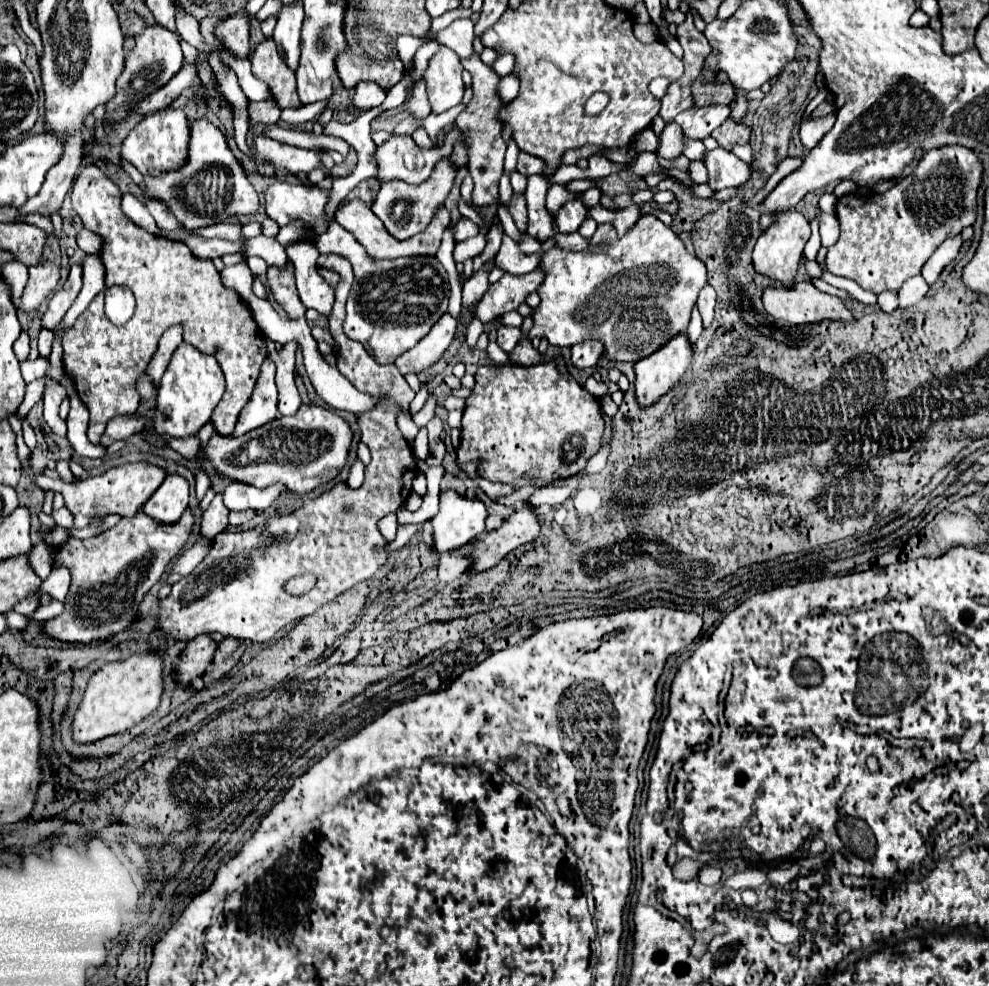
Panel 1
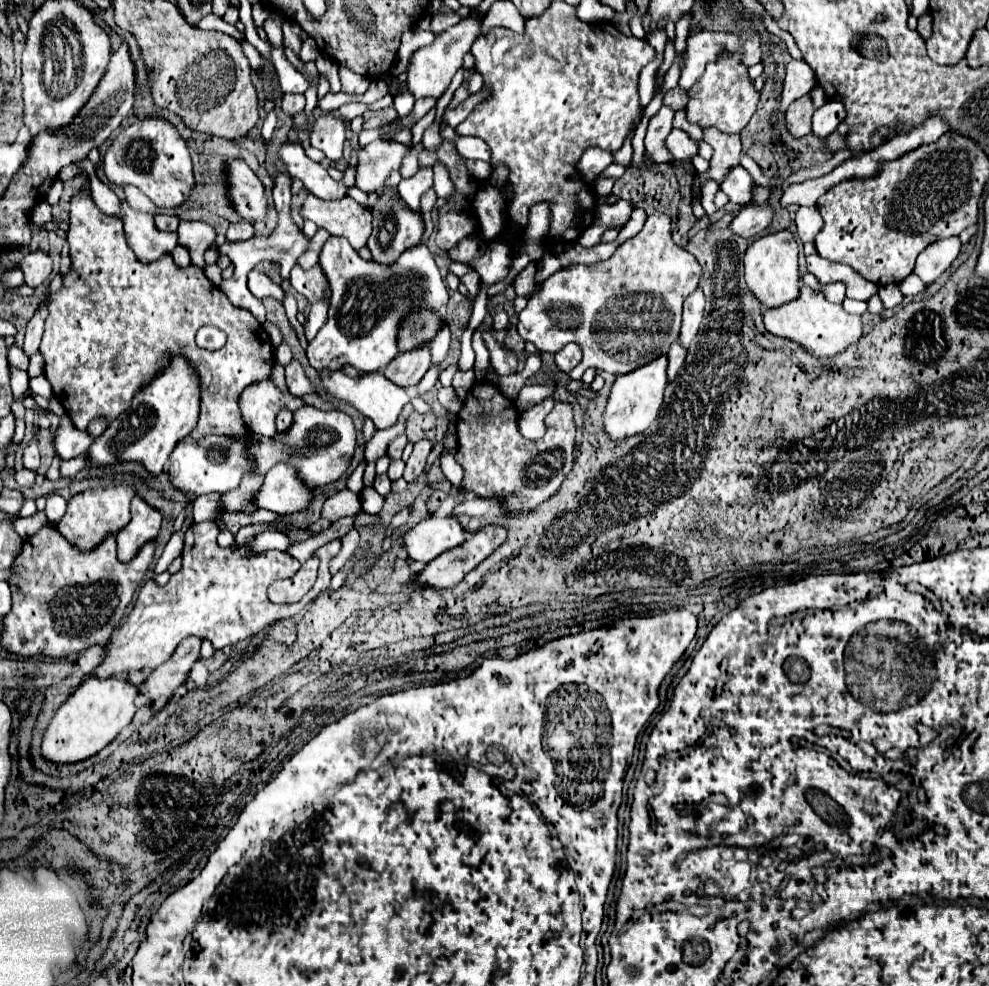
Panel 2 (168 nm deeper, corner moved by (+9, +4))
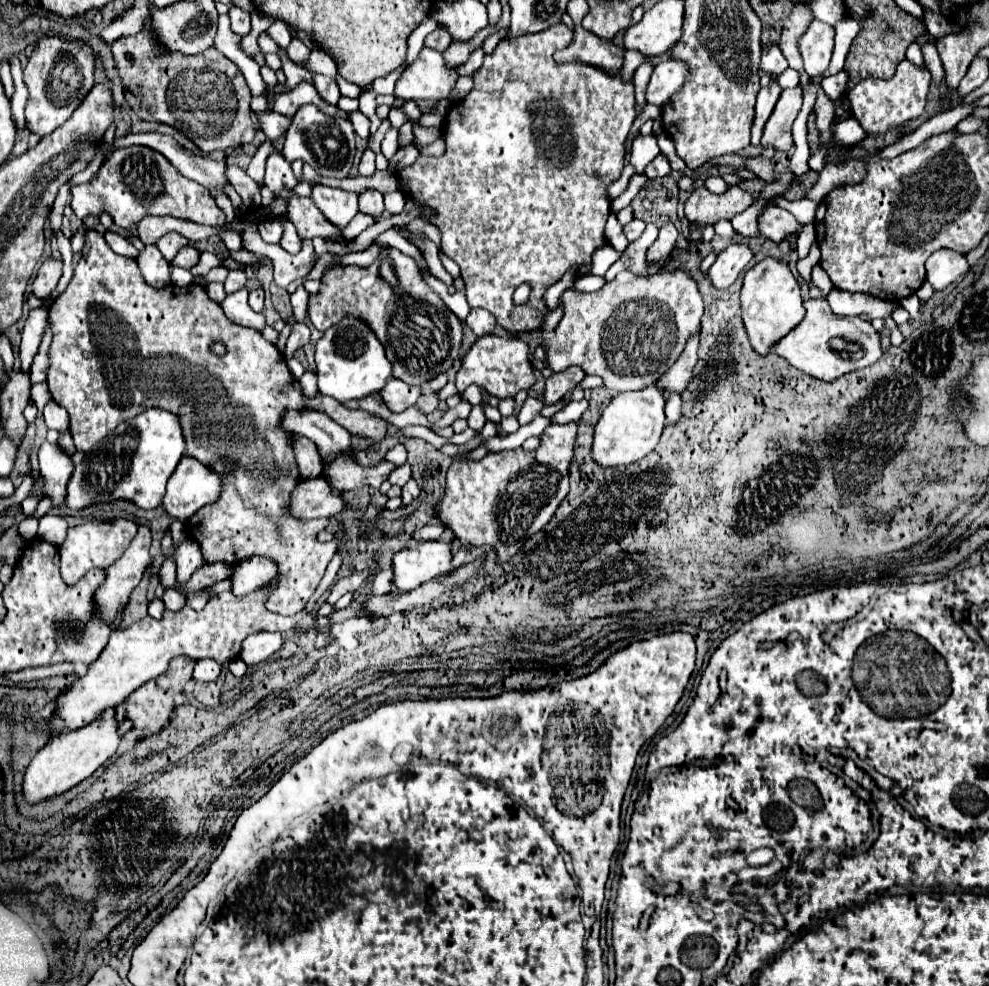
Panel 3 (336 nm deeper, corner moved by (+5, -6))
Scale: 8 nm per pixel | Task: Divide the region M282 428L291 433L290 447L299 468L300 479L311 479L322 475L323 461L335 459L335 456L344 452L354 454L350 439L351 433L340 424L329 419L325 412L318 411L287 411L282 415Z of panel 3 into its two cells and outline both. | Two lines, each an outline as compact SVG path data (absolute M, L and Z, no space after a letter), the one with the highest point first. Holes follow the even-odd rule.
M287 411L282 415L281 424L288 433L305 436L315 443L323 461L333 460L344 452L355 453L350 439L351 433L329 419L325 412Z
M291 434L290 447L299 468L300 479L311 479L322 475L323 460L315 443L305 436Z

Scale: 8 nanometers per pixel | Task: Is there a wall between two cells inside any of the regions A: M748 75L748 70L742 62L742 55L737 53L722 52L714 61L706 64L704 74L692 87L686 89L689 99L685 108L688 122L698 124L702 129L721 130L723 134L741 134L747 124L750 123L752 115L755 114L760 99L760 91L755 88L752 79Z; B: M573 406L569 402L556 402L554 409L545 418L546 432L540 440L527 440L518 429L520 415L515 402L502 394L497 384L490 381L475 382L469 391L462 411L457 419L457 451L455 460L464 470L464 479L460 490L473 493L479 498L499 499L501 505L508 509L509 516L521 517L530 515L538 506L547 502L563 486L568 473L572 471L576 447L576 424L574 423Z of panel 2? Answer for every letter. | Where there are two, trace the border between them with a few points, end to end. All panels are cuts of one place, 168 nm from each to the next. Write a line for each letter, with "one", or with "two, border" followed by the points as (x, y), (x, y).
A: one
B: one

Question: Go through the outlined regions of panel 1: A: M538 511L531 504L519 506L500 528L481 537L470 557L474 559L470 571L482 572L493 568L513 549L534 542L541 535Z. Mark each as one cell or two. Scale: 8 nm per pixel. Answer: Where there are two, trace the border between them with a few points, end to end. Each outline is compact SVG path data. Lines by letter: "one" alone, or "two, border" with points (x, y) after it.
A: one

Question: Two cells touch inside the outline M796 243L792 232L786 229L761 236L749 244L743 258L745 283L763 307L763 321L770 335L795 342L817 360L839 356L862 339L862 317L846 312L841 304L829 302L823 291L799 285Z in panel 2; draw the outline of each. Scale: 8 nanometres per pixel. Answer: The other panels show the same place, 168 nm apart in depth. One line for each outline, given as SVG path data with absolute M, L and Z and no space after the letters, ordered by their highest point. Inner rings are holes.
M790 230L759 237L749 244L743 258L744 280L763 309L776 309L800 297L798 246Z
M806 285L800 287L800 297L795 301L776 309L763 309L762 316L770 335L795 342L795 345L817 360L843 354L864 335L861 315L846 312L841 304L829 302L823 291L816 291Z

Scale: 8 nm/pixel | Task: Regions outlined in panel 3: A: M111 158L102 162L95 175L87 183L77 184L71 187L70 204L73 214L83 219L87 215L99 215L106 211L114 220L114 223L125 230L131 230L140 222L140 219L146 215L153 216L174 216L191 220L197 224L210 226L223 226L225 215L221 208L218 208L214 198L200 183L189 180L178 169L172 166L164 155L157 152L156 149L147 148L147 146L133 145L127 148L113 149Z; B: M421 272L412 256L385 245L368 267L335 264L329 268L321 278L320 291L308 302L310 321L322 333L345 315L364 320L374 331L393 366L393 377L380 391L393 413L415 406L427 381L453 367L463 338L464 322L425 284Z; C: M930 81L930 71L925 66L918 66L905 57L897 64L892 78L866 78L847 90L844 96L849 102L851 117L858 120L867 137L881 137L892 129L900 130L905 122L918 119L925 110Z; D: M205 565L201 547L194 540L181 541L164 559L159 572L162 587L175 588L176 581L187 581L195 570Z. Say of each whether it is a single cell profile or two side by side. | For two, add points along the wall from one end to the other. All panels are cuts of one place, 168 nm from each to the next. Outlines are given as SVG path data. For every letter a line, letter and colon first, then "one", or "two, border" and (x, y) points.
A: one
B: two, border (393, 377), (395, 376), (405, 382), (423, 386)
C: one
D: two, border (168, 555), (170, 554), (175, 562), (177, 580)

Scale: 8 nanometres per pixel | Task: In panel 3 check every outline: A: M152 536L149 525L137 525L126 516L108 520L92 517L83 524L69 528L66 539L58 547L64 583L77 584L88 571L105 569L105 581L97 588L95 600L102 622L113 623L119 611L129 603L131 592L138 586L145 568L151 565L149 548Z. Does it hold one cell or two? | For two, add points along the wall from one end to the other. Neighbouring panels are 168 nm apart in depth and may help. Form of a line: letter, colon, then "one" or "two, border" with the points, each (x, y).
A: two, border (138, 525), (135, 535), (127, 547), (112, 563), (104, 568)

